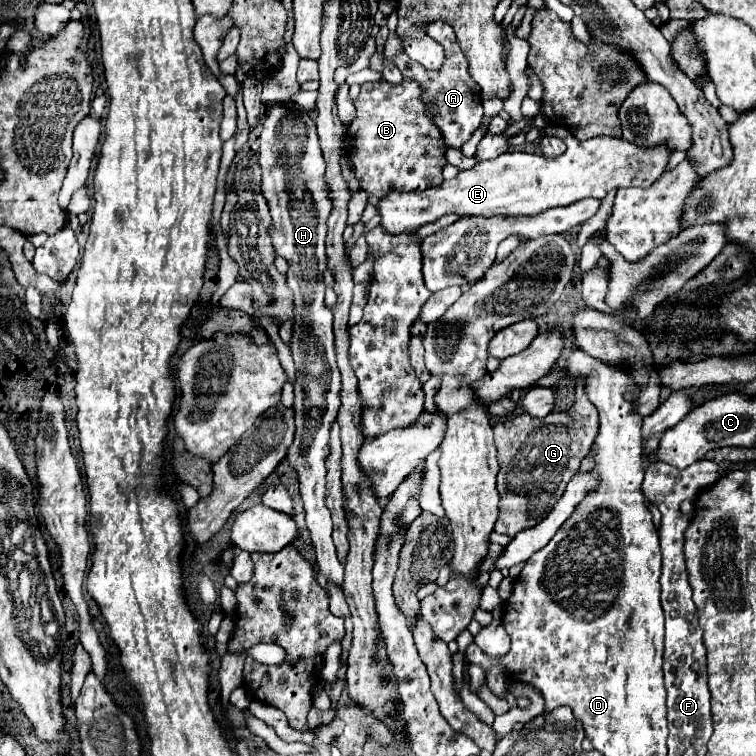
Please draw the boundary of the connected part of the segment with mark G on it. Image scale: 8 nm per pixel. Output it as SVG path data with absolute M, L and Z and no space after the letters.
M577 387L575 417L571 413L549 413L537 419L523 413L495 425L495 447L501 467L497 475L497 489L501 495L499 519L495 523L497 533L513 537L523 529L535 527L549 515L553 505L561 499L569 479L579 471L583 457L591 451L597 427L597 409L581 387Z

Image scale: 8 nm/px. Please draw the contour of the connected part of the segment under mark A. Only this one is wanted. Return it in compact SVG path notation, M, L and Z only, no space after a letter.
M433 21L429 27L427 27L427 35L431 39L435 39L437 43L441 43L445 47L445 61L443 61L443 67L437 69L437 71L429 71L425 69L423 65L419 65L417 61L411 61L405 51L397 53L393 57L395 65L399 67L399 71L403 73L405 79L415 79L421 83L423 91L425 91L425 99L431 101L431 113L433 113L433 119L435 123L439 125L439 129L443 131L445 135L445 143L449 147L455 147L455 149L461 149L461 145L465 141L469 141L469 137L475 133L475 129L479 127L481 123L481 117L483 117L483 105L481 105L481 99L479 99L479 91L477 91L477 83L471 81L471 75L469 75L469 63L467 63L467 57L463 55L461 47L457 45L457 39L455 39L455 33L453 33L453 27L443 23L443 21Z

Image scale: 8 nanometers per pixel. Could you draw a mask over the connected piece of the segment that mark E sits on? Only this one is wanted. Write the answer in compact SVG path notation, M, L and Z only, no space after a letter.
M555 127L553 135L561 135L563 143L567 145L567 151L561 157L555 159L545 159L543 155L537 153L523 153L523 151L509 151L499 155L493 161L481 161L469 171L461 171L455 179L443 181L437 187L429 187L423 193L397 193L391 191L385 199L381 199L379 205L379 215L381 215L381 225L385 231L399 235L411 229L419 229L427 223L433 223L435 219L457 213L457 215L481 215L481 217L493 217L493 215L539 215L551 207L561 207L561 205L571 205L575 201L581 201L585 197L595 197L603 199L609 191L621 189L621 187L649 187L653 181L661 177L665 171L667 159L671 151L665 145L659 145L655 149L645 149L635 143L627 143L623 139L613 139L613 137L593 137L587 141L577 141L567 129Z

